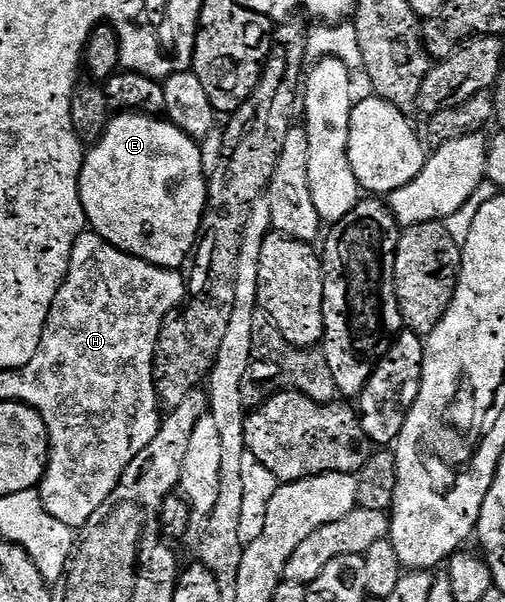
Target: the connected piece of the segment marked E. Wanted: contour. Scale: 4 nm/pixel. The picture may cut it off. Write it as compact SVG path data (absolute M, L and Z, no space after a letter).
M120 113L109 122L104 136L84 156L84 168L80 174L80 200L84 206L84 217L87 226L97 235L101 235L107 243L114 245L127 255L133 255L136 259L144 259L155 267L167 267L180 269L189 262L194 248L202 234L204 225L204 206L208 200L208 179L206 167L204 171L204 159L200 156L201 144L190 138L186 132L168 121L167 118L155 119L152 115L140 115L141 113Z

